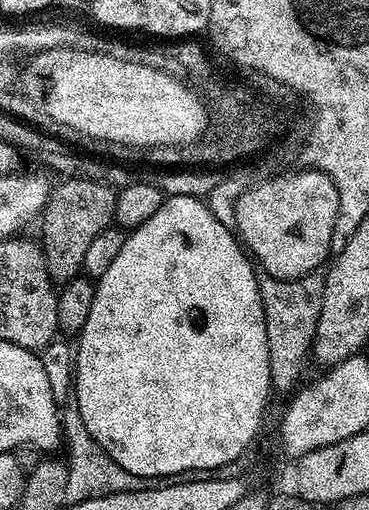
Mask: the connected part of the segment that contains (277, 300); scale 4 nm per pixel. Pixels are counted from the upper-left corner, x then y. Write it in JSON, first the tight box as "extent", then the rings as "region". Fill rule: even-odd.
{"extent":[256,272,324,396],"region":[[[313,272],[294,280],[274,278],[266,273],[257,273],[256,283],[266,320],[266,340],[270,352],[270,380],[278,395],[288,396],[297,389],[304,370],[304,361],[309,361],[312,339],[316,337],[318,316],[322,312],[324,274]]]}

